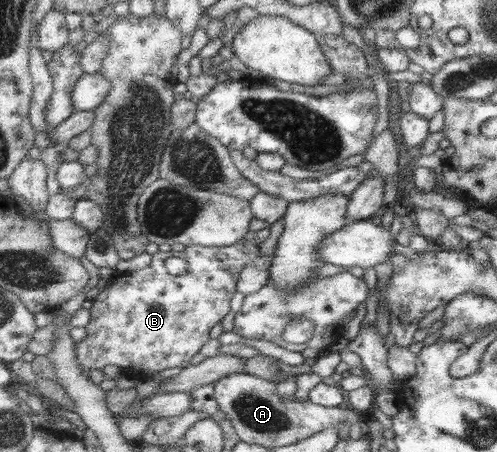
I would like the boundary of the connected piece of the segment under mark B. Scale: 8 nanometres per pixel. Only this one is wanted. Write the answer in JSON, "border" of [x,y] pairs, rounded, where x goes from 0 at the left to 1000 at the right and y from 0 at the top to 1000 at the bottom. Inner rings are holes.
{"border":[[[493,529],[465,544],[433,546],[384,542],[368,555],[316,555],[300,584],[268,602],[235,606],[185,664],[179,712],[169,721],[171,748],[149,761],[151,796],[165,827],[207,819],[209,810],[237,810],[252,834],[280,841],[330,814],[372,814],[380,796],[421,752],[421,730],[461,690],[465,653],[475,644],[479,606],[521,564],[517,540]],[[340,566],[368,571],[376,597],[368,608],[332,606],[328,577]]]}

